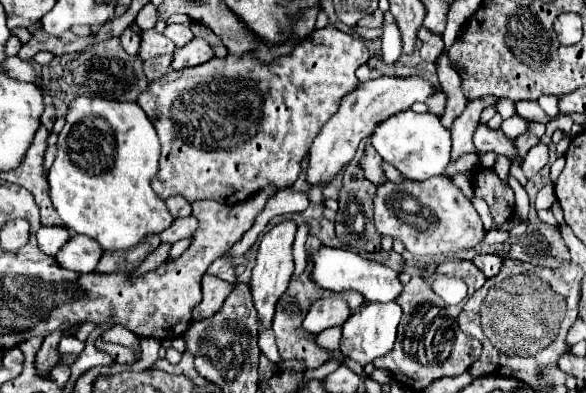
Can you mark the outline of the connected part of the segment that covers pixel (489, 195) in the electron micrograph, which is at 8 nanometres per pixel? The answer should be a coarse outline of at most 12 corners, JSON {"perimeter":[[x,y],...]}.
{"perimeter":[[493,168],[471,172],[475,196],[489,204],[497,224],[515,214],[513,190]]}

